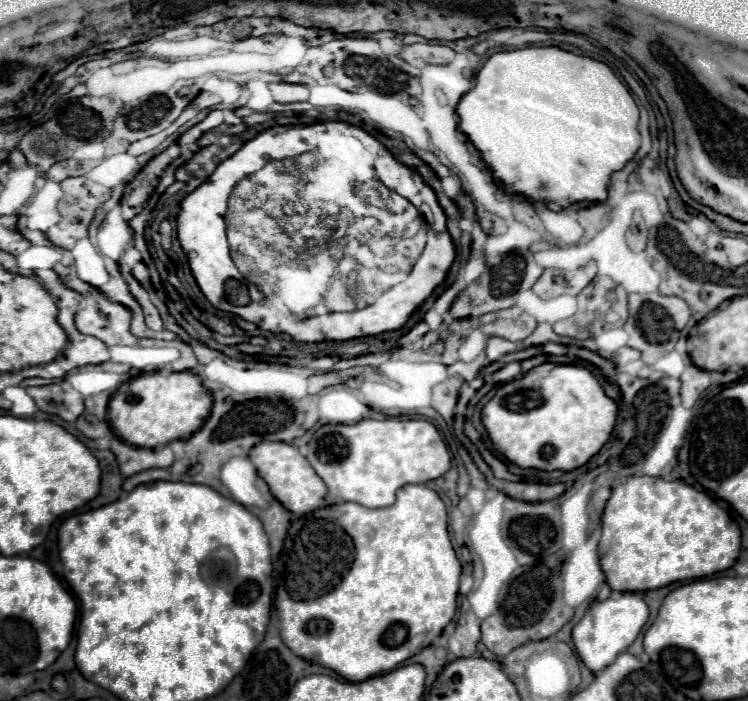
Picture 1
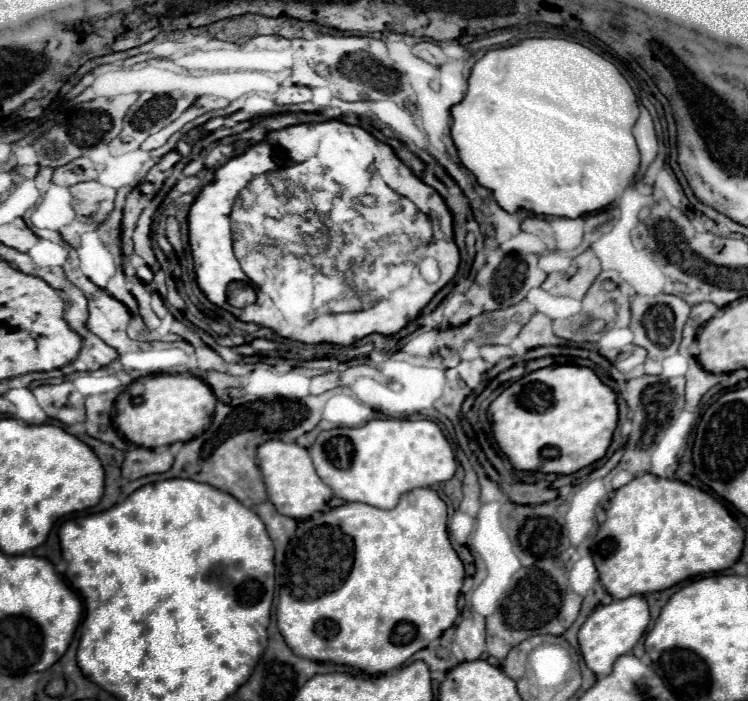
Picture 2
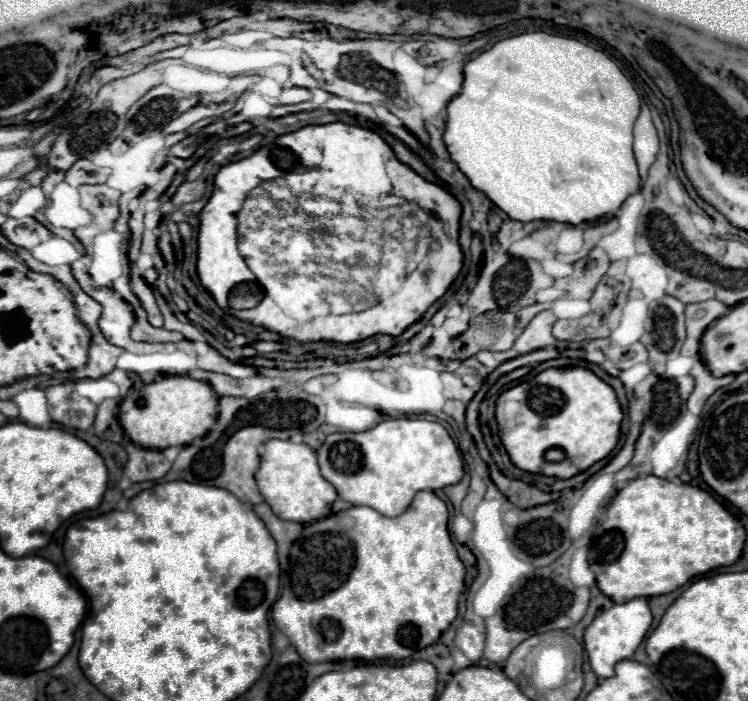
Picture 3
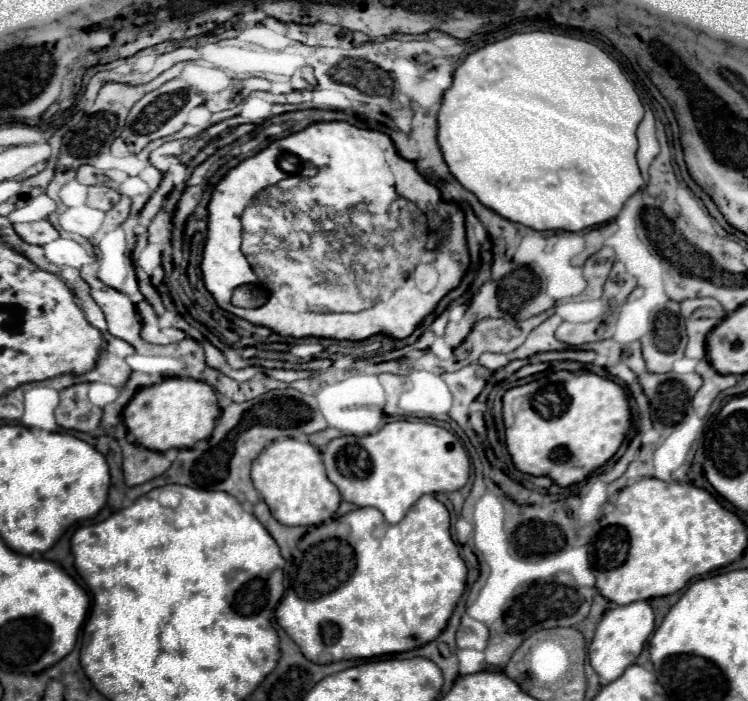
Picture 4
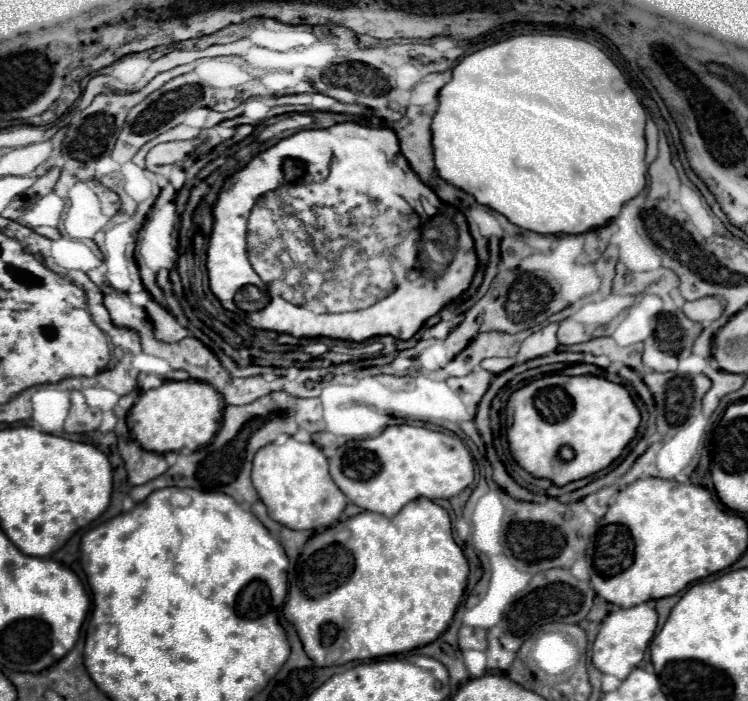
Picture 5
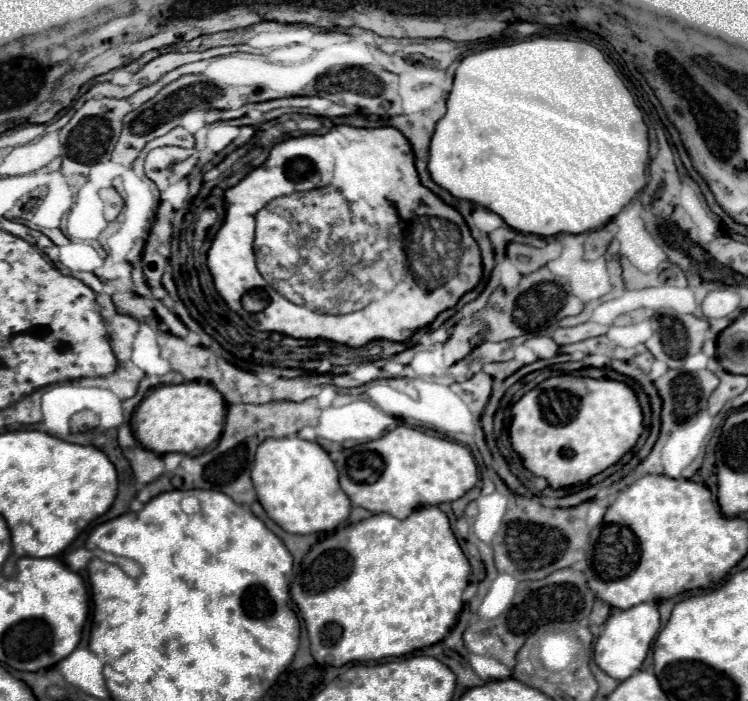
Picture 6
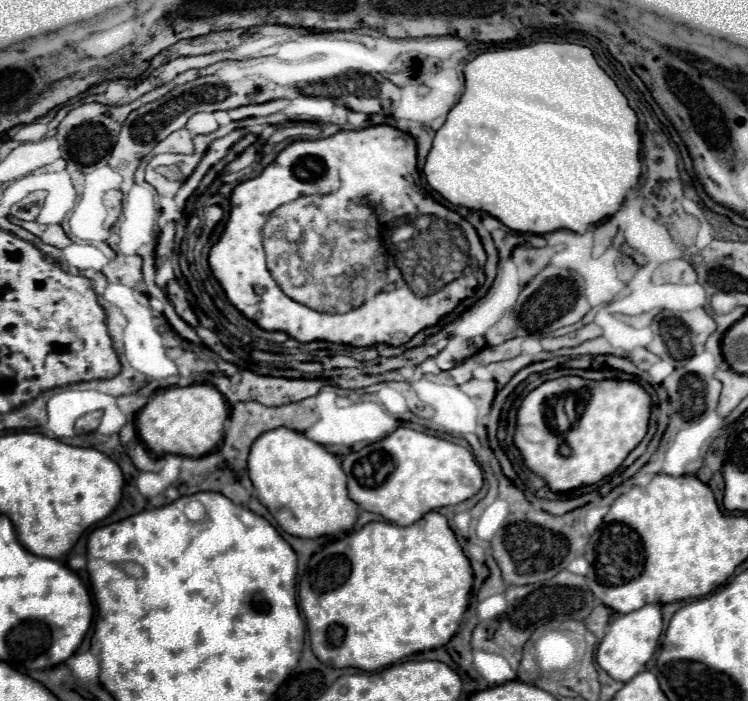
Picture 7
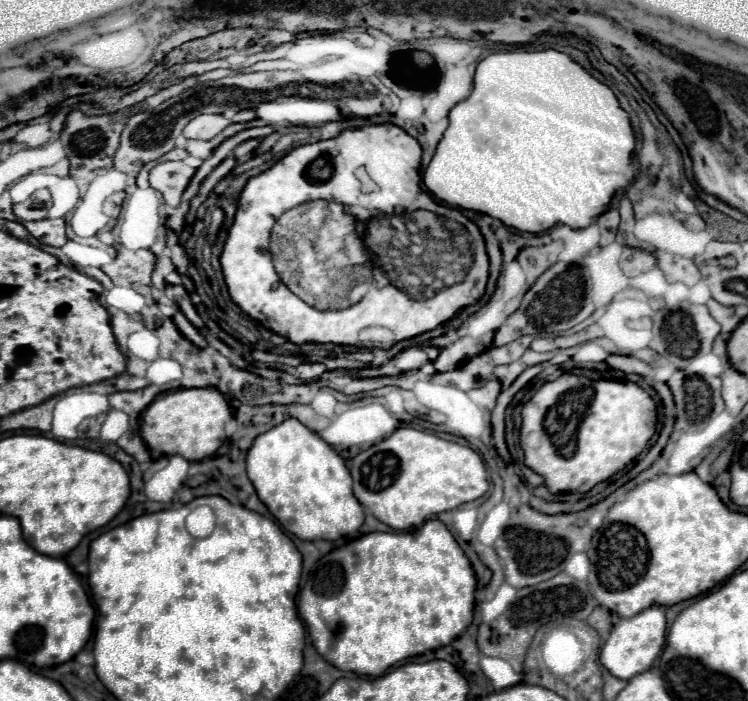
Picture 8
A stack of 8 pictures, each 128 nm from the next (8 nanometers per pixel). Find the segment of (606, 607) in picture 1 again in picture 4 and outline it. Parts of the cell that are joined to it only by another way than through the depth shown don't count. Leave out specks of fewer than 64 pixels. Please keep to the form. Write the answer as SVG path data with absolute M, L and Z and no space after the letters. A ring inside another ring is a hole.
M632 602L626 606L618 606L614 610L606 610L588 646L588 658L596 674L606 682L616 680L616 676L620 676L620 672L624 672L628 664L634 664L634 660L644 648L644 642L652 632L654 632L654 612L648 602Z

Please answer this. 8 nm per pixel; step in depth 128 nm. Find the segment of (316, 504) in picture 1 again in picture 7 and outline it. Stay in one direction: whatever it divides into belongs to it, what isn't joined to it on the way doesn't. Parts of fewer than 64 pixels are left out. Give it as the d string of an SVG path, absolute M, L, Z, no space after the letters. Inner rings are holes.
M288 428L264 432L252 446L248 470L258 500L270 510L284 532L298 538L318 538L354 528L358 506L348 496L340 460L302 432Z

